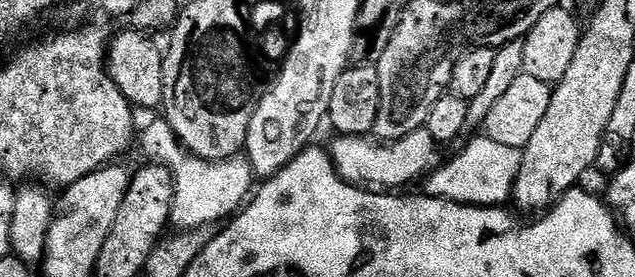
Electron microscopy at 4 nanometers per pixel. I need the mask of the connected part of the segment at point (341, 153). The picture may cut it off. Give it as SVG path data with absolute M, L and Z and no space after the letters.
M424 128L404 136L393 145L383 144L366 136L361 138L338 136L335 139L332 157L338 174L345 182L363 188L390 188L393 187L390 185L393 184L394 178L399 178L402 182L410 182L418 177L421 179L431 169L432 149L437 149L438 146L431 133Z

